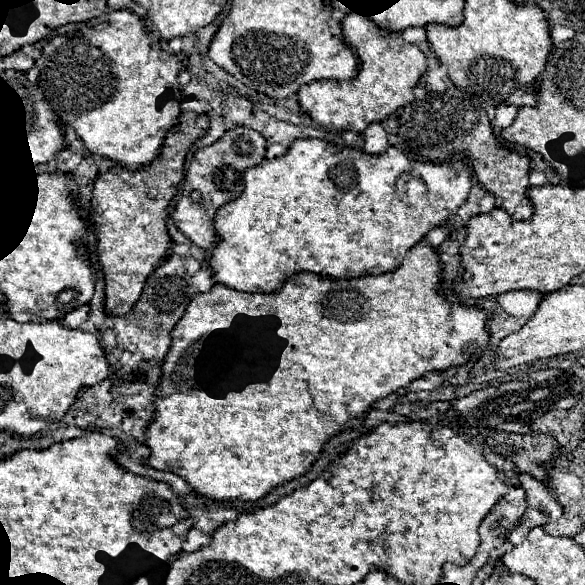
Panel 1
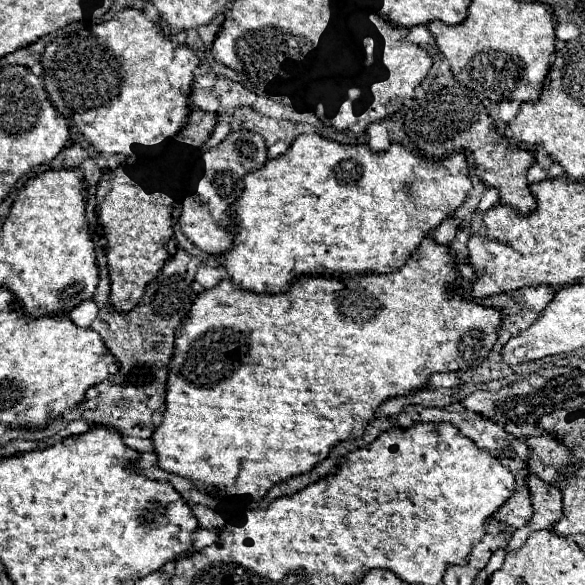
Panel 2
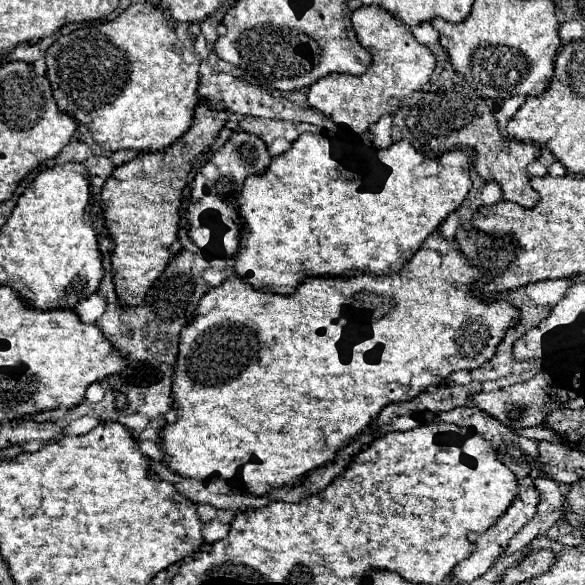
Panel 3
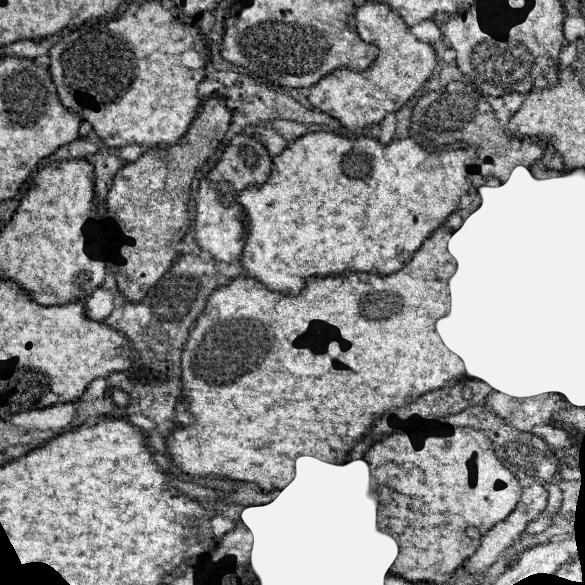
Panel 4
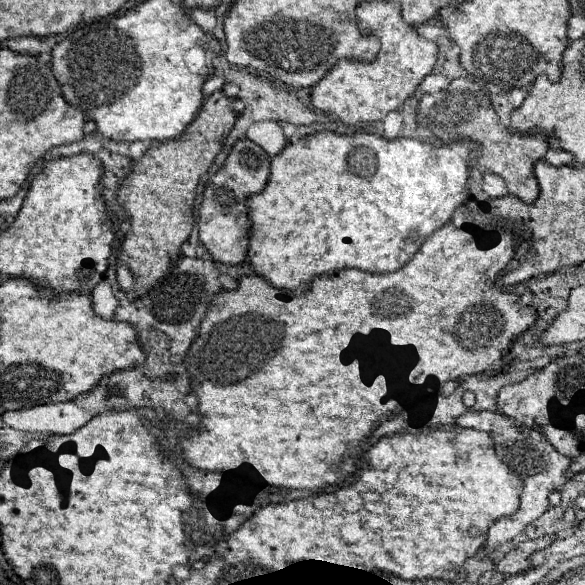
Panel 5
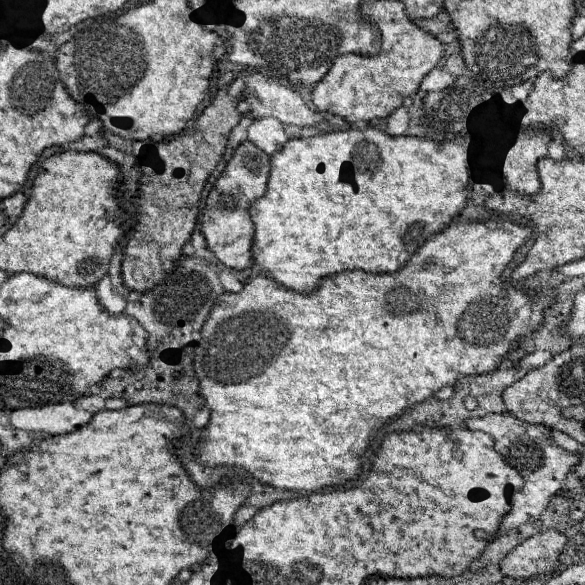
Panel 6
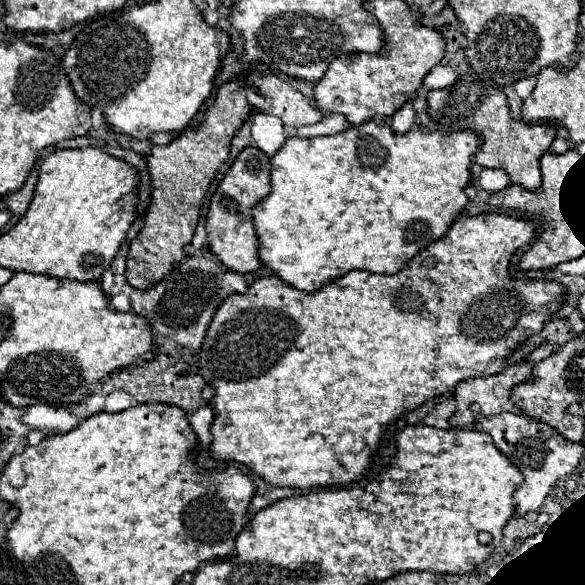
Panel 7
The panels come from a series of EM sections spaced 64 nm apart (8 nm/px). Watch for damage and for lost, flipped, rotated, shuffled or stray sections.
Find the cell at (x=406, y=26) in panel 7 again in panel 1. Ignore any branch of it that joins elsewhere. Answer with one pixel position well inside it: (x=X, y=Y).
(x=389, y=69)

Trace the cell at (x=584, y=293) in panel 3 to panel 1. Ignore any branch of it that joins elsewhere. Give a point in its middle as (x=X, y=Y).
(x=568, y=321)

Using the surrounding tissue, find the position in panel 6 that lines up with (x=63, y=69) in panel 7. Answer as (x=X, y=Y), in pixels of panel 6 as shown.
(x=63, y=69)

